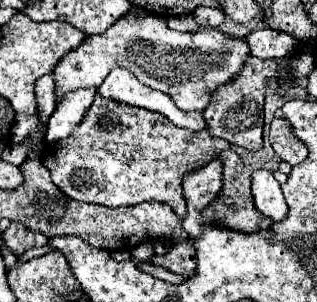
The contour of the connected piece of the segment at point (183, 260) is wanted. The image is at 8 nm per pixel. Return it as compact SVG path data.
M190 240L174 244L164 256L154 256L154 264L168 268L170 272L182 274L182 276L192 276L196 258L194 258L194 248Z

